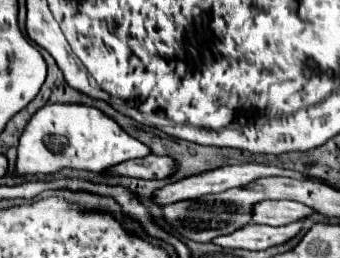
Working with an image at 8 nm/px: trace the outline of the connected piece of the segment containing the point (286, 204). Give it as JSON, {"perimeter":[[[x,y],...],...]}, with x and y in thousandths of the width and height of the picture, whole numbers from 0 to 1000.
{"perimeter":[[[785,775],[785,783],[762,791],[762,806],[750,806],[750,822],[744,822],[750,860],[791,868],[791,876],[856,868],[856,860],[874,860],[915,829],[926,829],[921,806],[879,791],[879,783],[850,783],[850,775],[815,775],[815,783]]]}

